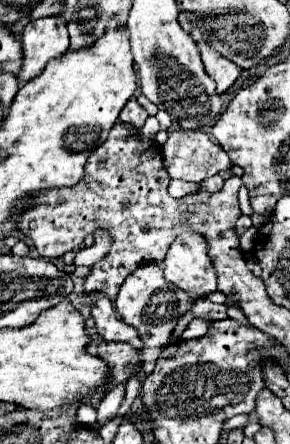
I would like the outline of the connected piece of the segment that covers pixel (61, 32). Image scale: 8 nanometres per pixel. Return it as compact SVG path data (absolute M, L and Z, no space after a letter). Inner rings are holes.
M50 16L28 22L22 32L24 46L24 66L18 74L20 82L28 82L42 74L48 60L62 56L68 50L68 30L66 18Z

